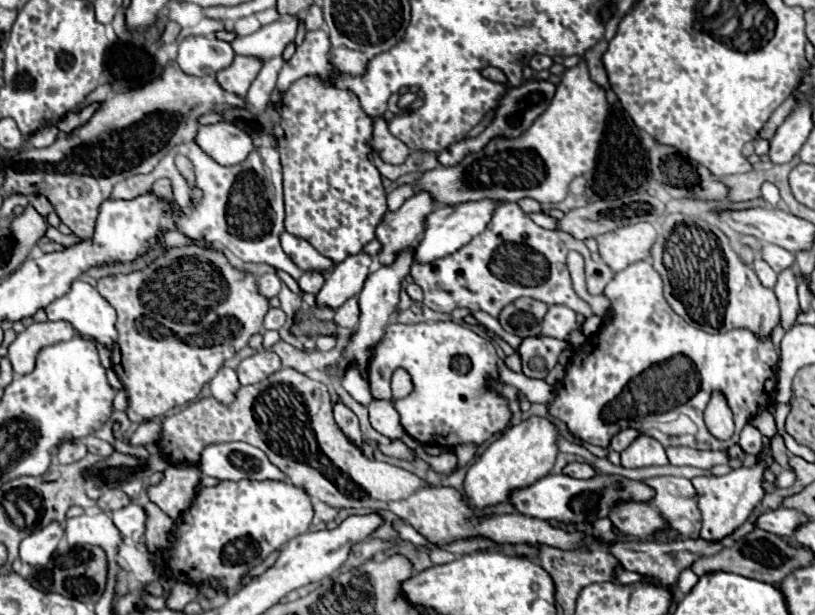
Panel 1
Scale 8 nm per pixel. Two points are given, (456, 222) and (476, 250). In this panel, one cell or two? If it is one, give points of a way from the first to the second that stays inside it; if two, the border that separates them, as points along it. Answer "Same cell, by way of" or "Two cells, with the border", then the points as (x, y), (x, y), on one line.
Two cells, with the border (435, 261), (454, 254), (456, 250), (471, 242), (472, 238), (481, 234), (492, 219), (492, 212), (496, 209)

